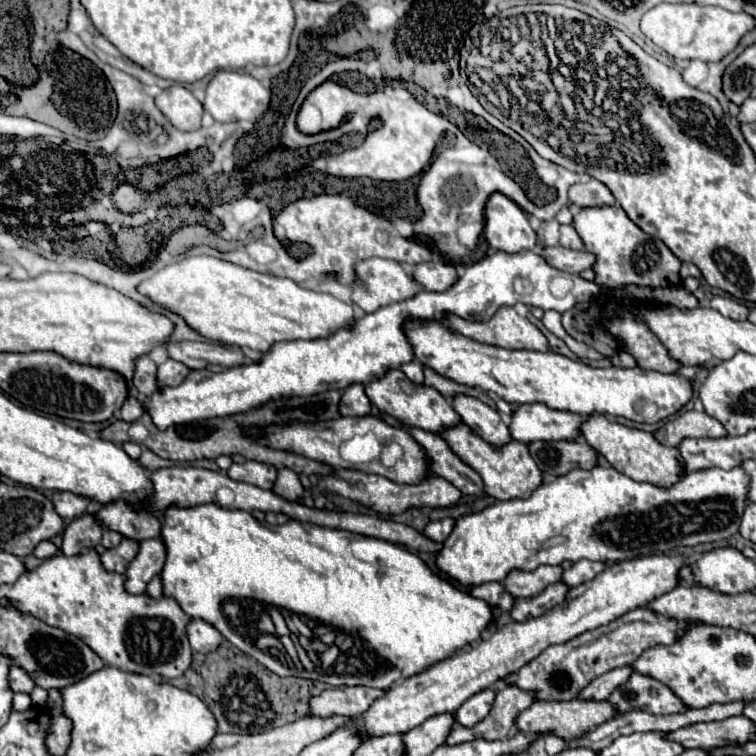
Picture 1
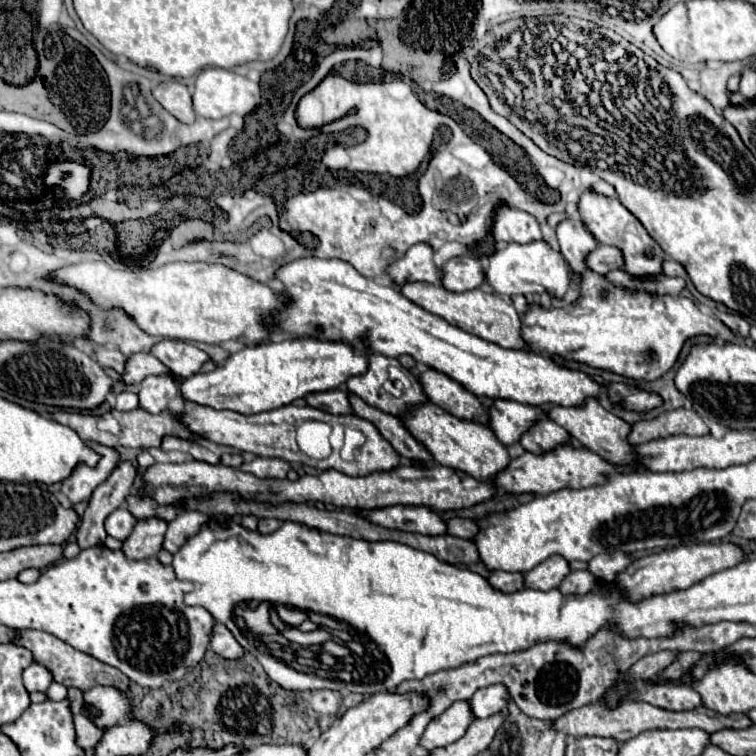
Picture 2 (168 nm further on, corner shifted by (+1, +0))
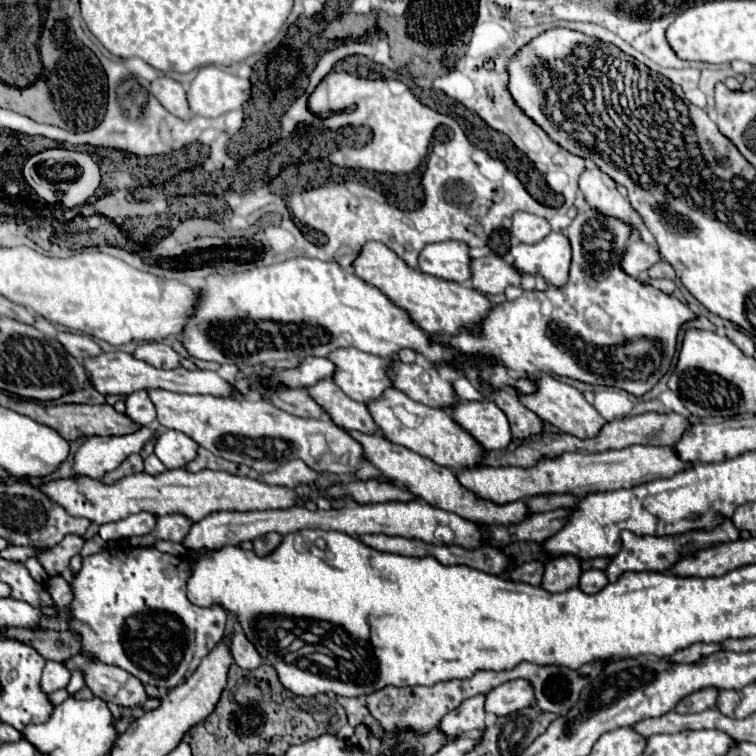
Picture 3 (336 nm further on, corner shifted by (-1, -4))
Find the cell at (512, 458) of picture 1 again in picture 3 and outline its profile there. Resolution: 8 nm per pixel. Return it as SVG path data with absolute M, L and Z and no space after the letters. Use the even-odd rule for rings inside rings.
M395 388L385 390L385 394L379 400L369 402L367 408L369 408L373 420L383 430L383 436L387 440L391 440L393 444L405 446L405 448L409 448L409 450L413 450L413 452L417 452L417 454L433 460L439 466L445 466L445 468L451 468L451 470L465 470L465 468L471 468L471 464L475 464L475 460L479 460L479 456L483 456L483 452L485 452L485 448L467 430L459 428L459 424L451 418L451 414L447 410L429 408L425 404L419 404L419 402L407 398L403 392L399 392ZM399 404L405 406L407 412L417 414L423 422L417 428L405 428L401 424L401 420L393 412L393 408L399 406Z

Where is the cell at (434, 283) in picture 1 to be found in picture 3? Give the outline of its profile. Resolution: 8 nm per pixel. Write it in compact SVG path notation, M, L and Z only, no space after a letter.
M499 256L471 260L471 284L483 294L499 294L507 284L519 284L521 274Z

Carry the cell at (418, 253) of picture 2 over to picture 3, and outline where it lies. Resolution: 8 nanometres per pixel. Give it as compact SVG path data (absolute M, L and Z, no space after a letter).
M439 242L427 244L419 254L419 270L451 282L467 282L469 272L469 248L463 242Z

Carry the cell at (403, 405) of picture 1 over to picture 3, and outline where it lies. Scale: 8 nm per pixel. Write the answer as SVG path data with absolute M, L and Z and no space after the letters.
M339 348L327 356L335 366L333 382L353 400L369 404L383 396L383 390L393 388L387 368L391 360L361 352L357 348Z

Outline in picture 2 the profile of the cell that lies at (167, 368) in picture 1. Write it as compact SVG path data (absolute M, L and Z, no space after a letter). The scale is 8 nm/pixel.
M149 376L139 384L139 408L159 414L167 410L169 402L177 398L177 382L173 376Z

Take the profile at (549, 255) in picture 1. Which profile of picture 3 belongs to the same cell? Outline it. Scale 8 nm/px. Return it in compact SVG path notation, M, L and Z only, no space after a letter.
M631 236L631 240L627 242L627 252L623 254L623 260L621 260L623 272L637 278L657 262L659 262L657 248L651 244L645 244L643 240L635 240L635 236Z

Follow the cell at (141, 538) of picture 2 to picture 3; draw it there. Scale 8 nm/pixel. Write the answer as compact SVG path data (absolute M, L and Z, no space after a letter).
M169 514L169 516L161 516L157 518L153 536L155 540L171 540L171 542L181 542L185 538L185 534L189 532L189 526L193 522L187 520L185 516L179 514Z

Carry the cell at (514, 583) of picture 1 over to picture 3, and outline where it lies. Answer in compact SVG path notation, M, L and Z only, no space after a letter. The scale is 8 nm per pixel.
M575 556L553 558L545 564L545 574L541 586L547 592L565 592L567 588L575 588L581 576L579 560Z

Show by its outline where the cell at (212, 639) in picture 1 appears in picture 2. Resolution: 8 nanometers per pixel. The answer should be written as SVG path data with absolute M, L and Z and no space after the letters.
M215 624L213 636L211 636L211 650L227 660L237 660L237 658L243 658L245 654L243 646L235 640L231 630L223 624Z

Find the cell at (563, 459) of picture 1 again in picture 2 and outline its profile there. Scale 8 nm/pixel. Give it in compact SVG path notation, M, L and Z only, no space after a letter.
M549 418L537 420L523 436L521 436L521 446L529 452L545 452L549 448L555 448L561 442L569 442L569 434L565 428L561 428L559 424L555 424Z

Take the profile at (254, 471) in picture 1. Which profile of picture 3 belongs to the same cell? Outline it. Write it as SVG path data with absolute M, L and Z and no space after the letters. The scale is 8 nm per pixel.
M289 460L287 464L281 464L275 472L261 474L261 480L265 484L279 484L287 488L295 488L297 484L311 484L317 480L317 472L311 470L303 460Z

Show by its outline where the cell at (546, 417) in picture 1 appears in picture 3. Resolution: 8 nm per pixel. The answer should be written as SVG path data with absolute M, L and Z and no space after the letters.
M459 402L451 408L451 416L487 450L507 448L511 444L509 420L495 402Z

